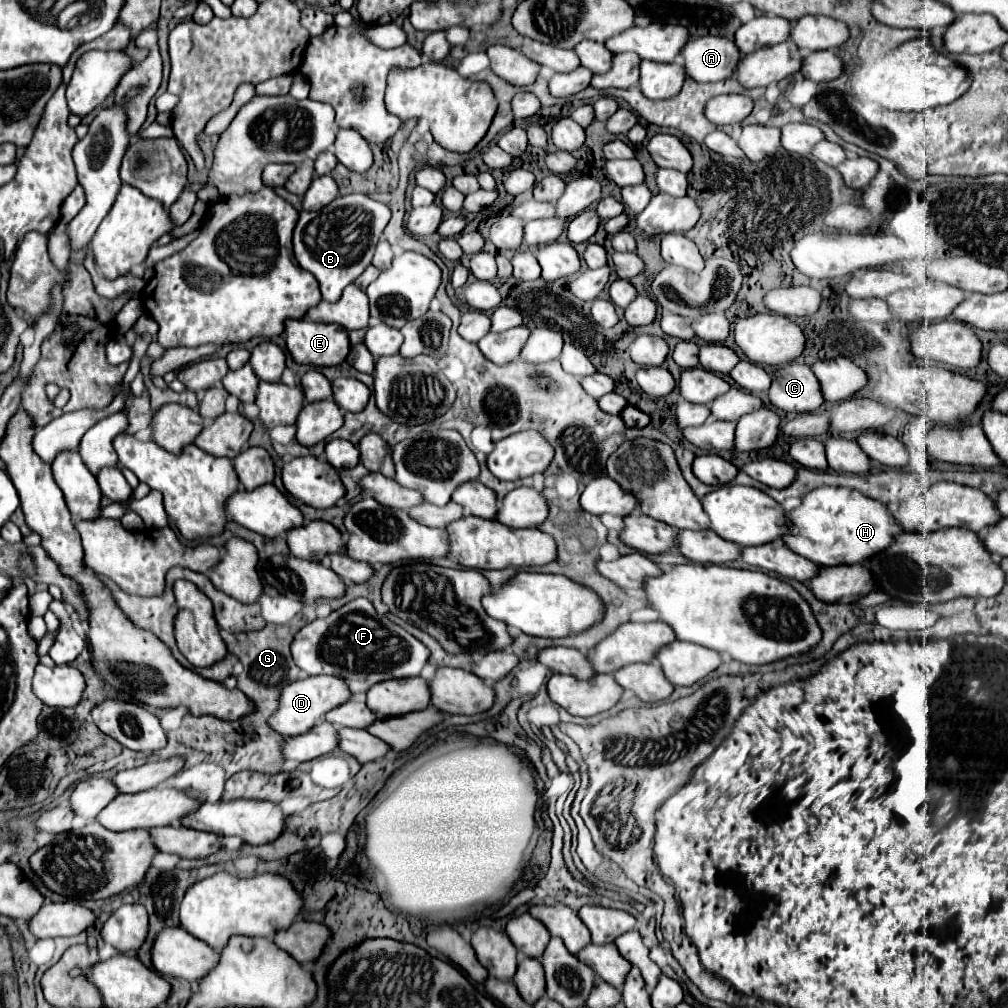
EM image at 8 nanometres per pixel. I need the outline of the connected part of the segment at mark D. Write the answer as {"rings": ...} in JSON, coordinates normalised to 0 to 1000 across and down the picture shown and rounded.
{"rings":[[[314,670],[314,672],[303,672],[291,678],[285,678],[279,684],[277,689],[277,699],[273,703],[273,707],[265,713],[267,721],[273,727],[279,727],[281,731],[291,731],[295,727],[303,727],[307,725],[314,713],[318,713],[324,705],[328,705],[332,699],[342,697],[344,693],[348,693],[348,686],[342,680],[340,674],[336,672],[326,672],[326,670]]]}

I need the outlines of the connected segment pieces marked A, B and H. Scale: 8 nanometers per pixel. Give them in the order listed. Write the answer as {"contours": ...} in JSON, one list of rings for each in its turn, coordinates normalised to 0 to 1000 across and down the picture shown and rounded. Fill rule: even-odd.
{"contours":[[[[691,37],[678,45],[676,57],[680,72],[686,78],[693,82],[705,82],[725,76],[735,55],[729,43],[723,39]]],[[[364,193],[334,195],[316,209],[297,209],[297,219],[291,229],[291,251],[295,261],[313,273],[322,299],[336,299],[338,289],[368,263],[372,243],[386,215],[386,205]]],[[[813,483],[801,489],[795,493],[793,503],[779,509],[779,519],[791,523],[791,529],[775,531],[775,537],[785,547],[814,563],[854,559],[866,549],[882,543],[886,533],[894,529],[894,523],[876,499],[840,483]]]]}

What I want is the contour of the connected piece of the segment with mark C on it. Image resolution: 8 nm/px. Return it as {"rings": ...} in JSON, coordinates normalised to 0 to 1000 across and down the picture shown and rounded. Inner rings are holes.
{"rings":[[[783,360],[765,372],[765,384],[761,388],[763,398],[775,408],[801,410],[809,408],[816,400],[813,378],[803,362]]]}

